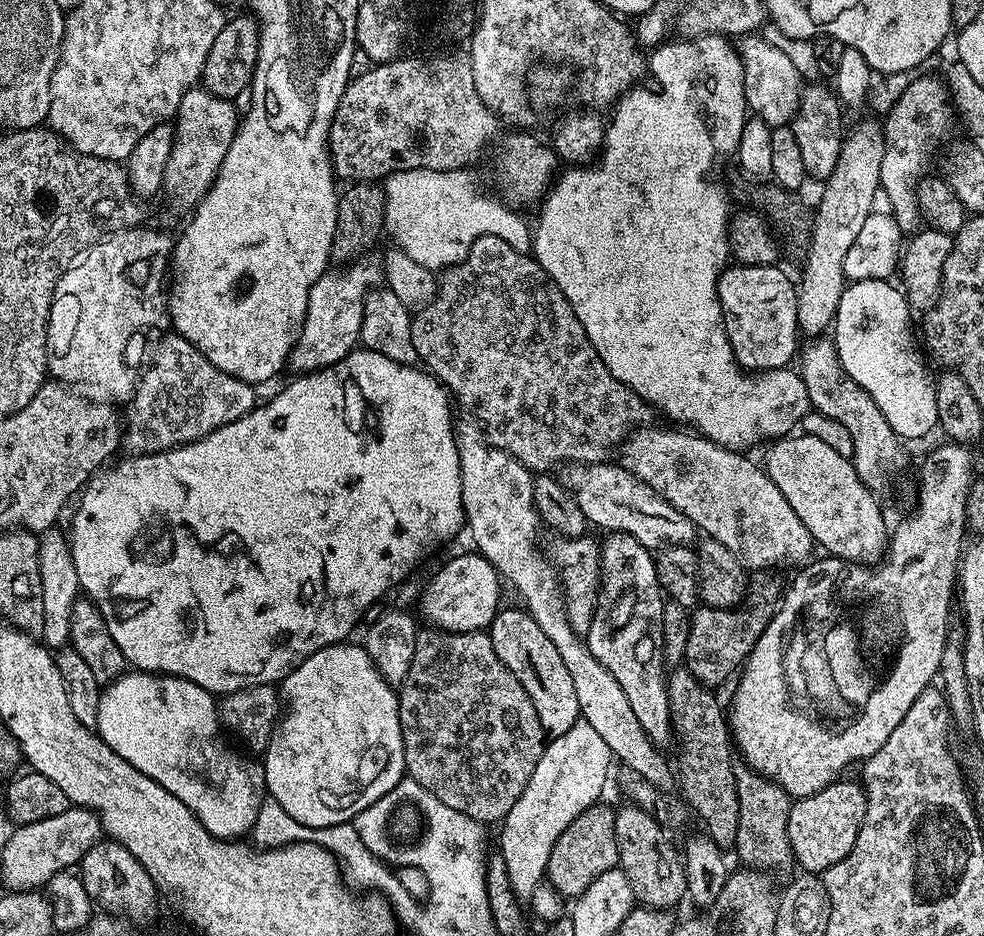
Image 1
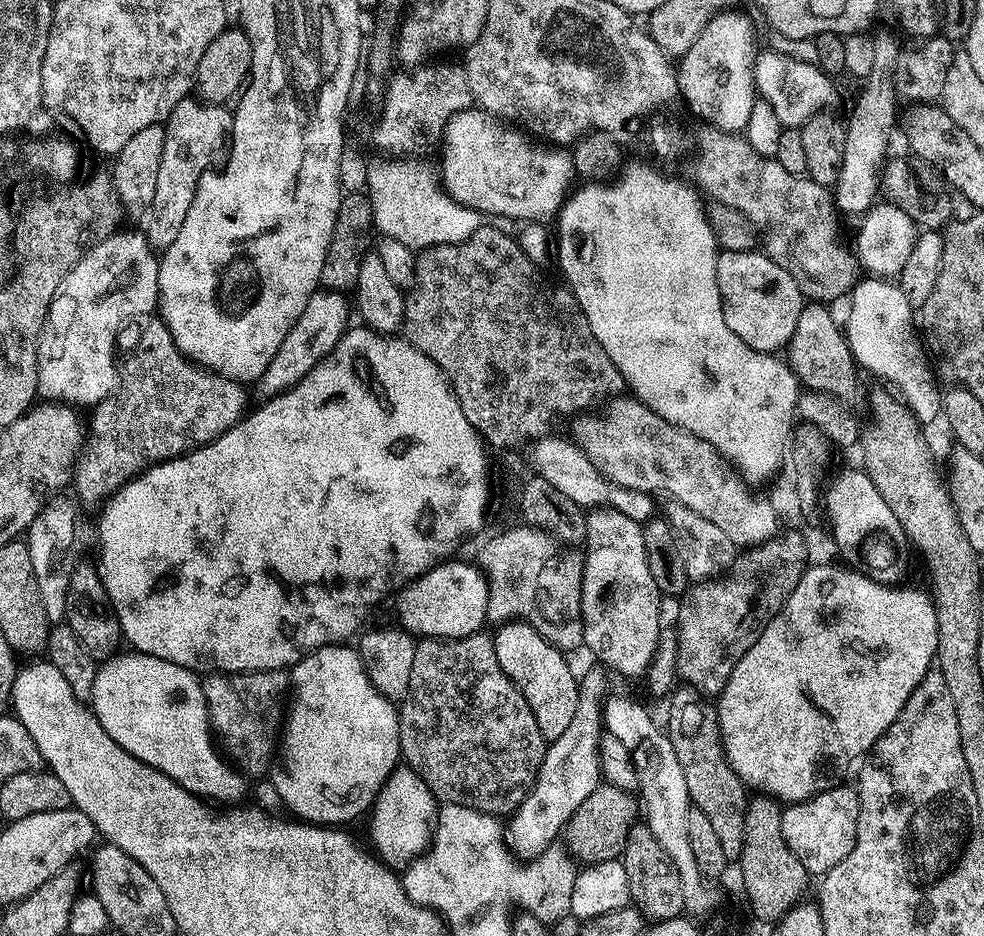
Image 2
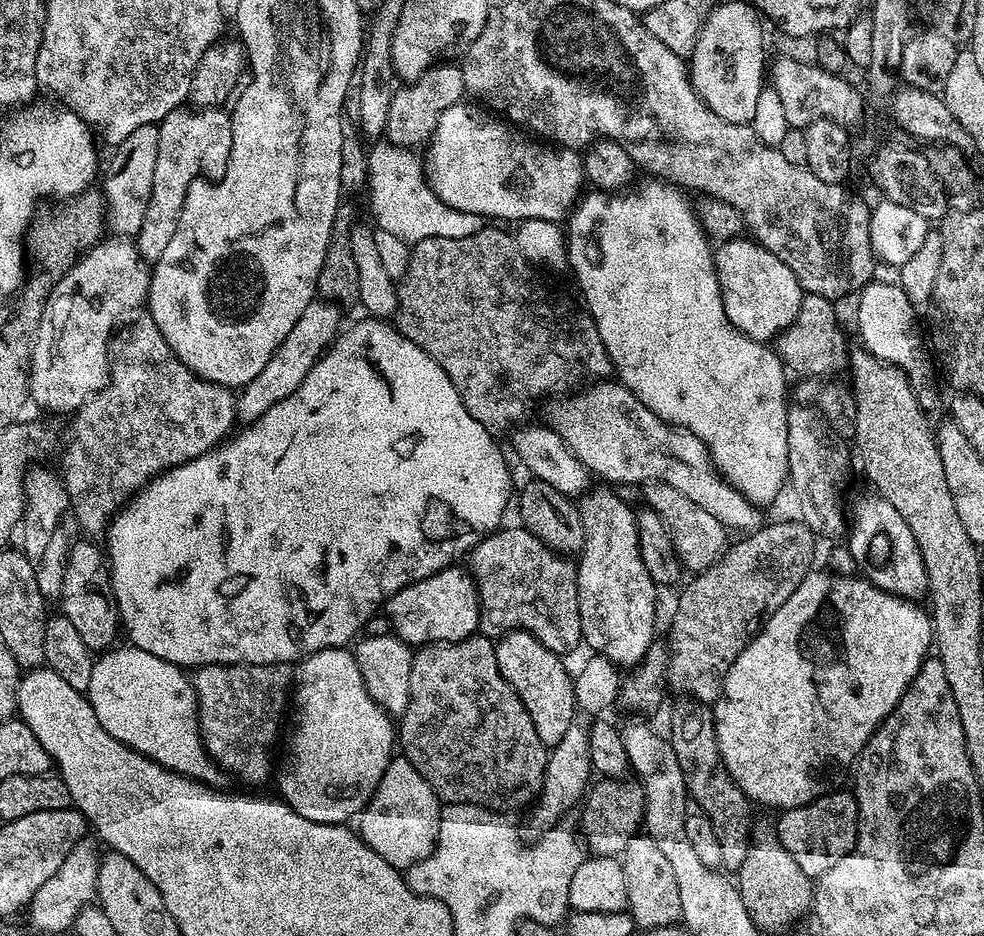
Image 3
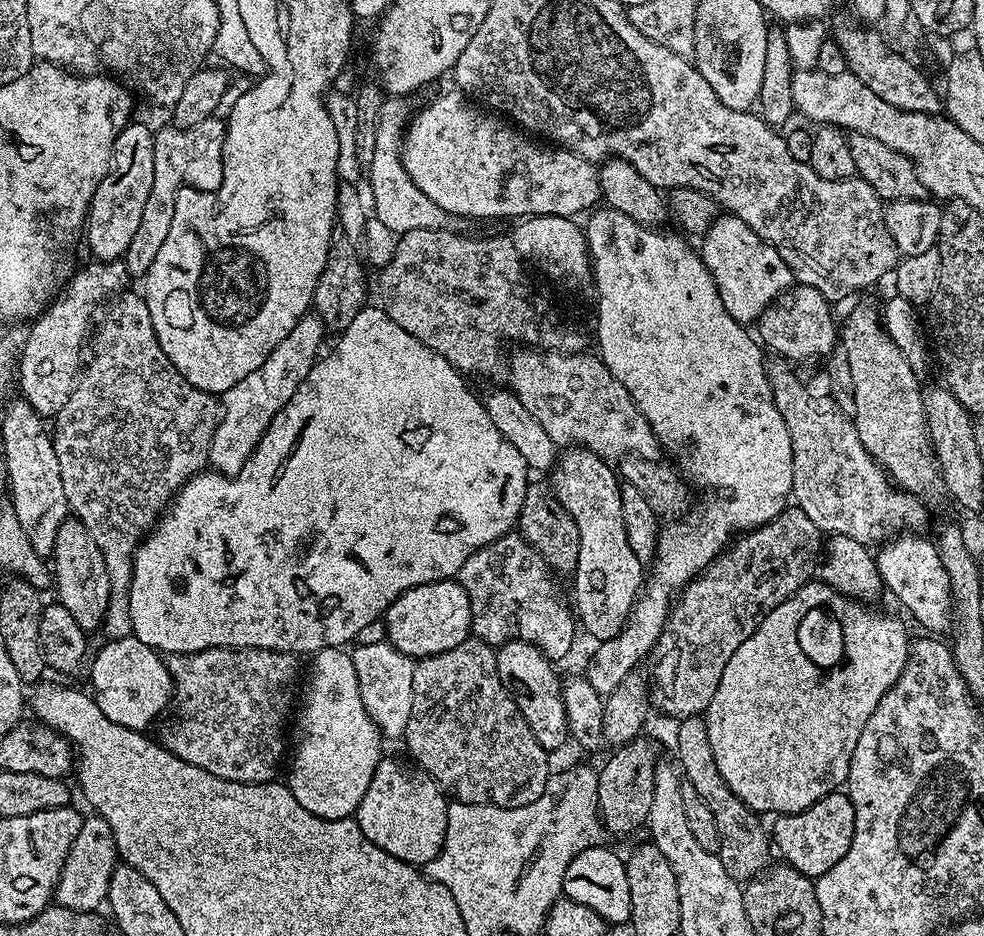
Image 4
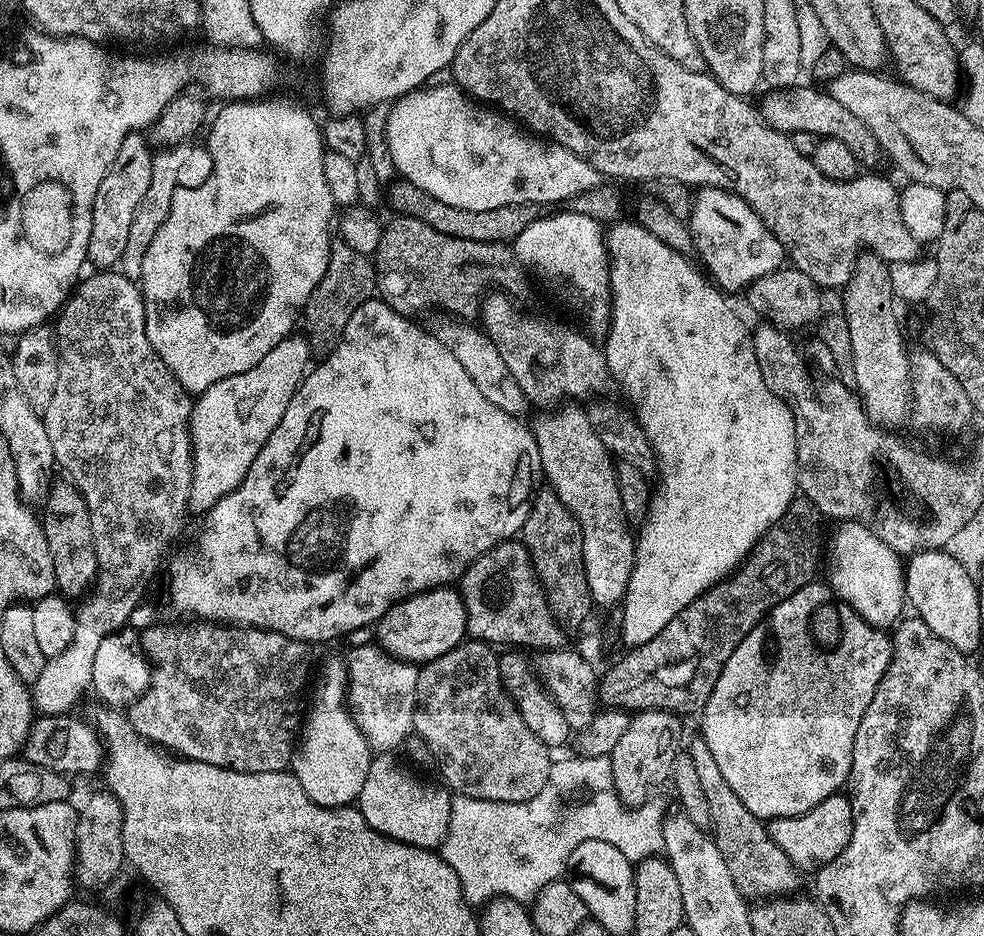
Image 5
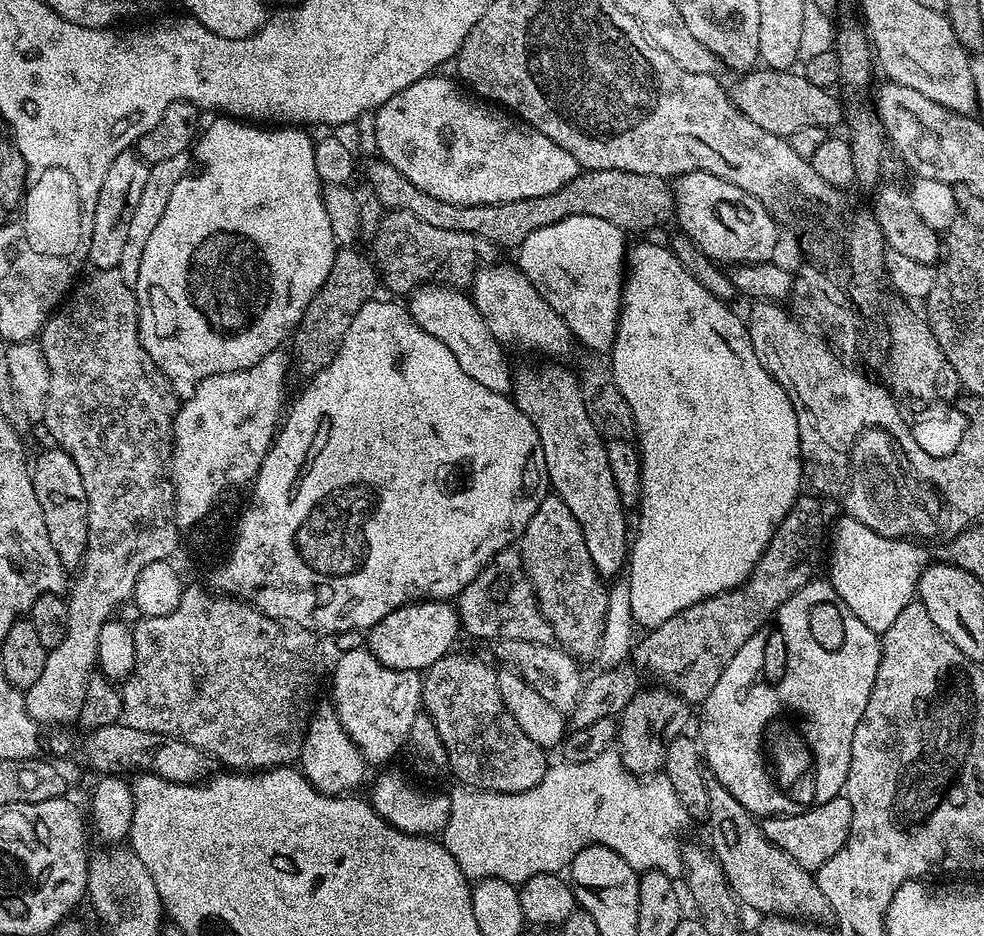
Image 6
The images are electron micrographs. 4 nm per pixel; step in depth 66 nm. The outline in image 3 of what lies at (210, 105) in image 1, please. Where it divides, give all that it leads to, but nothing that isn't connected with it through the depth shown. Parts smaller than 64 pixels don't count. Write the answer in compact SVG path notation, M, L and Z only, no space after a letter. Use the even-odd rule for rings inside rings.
M181 106L173 110L158 127L158 163L154 165L154 187L150 190L150 206L146 206L146 218L142 230L134 237L134 243L141 258L155 262L162 258L166 246L178 230L178 218L182 218L182 206L192 184L197 183L200 167L208 156L208 151L216 144L220 135L231 133L232 118L220 108L202 108L187 112Z

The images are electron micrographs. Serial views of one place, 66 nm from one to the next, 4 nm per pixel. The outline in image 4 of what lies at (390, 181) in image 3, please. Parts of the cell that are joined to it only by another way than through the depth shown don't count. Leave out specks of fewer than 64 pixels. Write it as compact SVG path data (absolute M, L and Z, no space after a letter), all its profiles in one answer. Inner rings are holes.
M385 95L381 112L378 114L377 133L375 135L374 162L366 174L367 187L373 200L372 212L375 219L390 226L390 230L397 234L403 234L410 230L426 230L427 228L447 229L450 217L447 212L438 207L418 186L414 186L414 178L406 174L402 145L406 125L413 113L408 96ZM372 187L372 188L371 188Z

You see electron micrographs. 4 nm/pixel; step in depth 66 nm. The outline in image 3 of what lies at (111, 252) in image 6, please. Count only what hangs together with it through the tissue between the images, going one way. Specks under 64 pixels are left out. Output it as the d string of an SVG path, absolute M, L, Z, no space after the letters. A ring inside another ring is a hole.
M154 124L138 126L130 138L115 145L112 161L108 164L108 177L102 191L106 205L106 228L113 237L134 238L142 230L146 206L150 206L150 190L154 187L154 165L158 163L159 127Z

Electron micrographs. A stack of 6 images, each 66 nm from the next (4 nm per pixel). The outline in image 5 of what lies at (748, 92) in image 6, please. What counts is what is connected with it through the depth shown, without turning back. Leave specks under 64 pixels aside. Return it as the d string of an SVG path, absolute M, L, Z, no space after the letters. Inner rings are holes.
M800 87L769 91L769 96L758 104L758 111L764 121L779 132L791 134L796 131L810 131L818 138L846 142L846 147L850 149L850 154L854 154L857 165L864 167L865 164L868 167L865 169L875 169L872 167L882 160L882 153L880 143L874 138L874 134L870 134L866 122L862 122L862 118L854 118L854 114L850 114L850 110L832 99L831 95L819 96L812 88Z

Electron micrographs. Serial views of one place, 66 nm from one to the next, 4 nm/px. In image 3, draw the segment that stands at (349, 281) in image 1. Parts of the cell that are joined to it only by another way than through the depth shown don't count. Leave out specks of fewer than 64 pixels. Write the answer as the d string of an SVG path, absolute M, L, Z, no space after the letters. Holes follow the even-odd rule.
M317 298L306 306L302 313L302 318L294 322L294 330L286 334L286 338L278 346L278 350L272 352L270 362L266 362L266 370L254 378L254 382L245 384L239 395L236 396L236 415L241 421L251 422L257 420L270 406L279 404L281 400L290 398L298 386L302 386L302 378L310 374L310 370L320 361L332 346L332 341L336 339L340 328L341 309L335 303L323 298Z

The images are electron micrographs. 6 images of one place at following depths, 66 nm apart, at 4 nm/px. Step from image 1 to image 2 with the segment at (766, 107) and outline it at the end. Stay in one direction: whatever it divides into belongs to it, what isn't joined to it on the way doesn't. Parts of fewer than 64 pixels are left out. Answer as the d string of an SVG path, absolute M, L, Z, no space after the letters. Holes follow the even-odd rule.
M775 50L761 51L757 55L754 78L759 99L770 105L774 114L778 114L781 129L799 129L815 112L827 109L828 103L836 96L835 90L832 89L833 81L815 64L798 62Z

